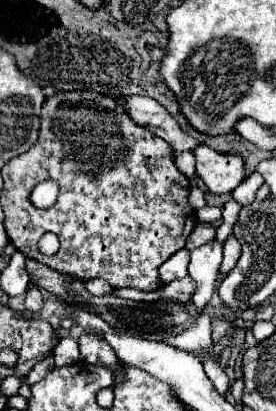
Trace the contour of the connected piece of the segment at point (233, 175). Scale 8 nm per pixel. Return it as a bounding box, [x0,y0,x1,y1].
[196,147,244,193]

